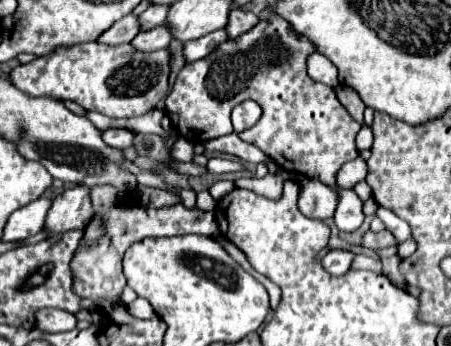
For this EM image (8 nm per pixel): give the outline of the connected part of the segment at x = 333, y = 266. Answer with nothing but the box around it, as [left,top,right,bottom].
[323,250,355,276]

